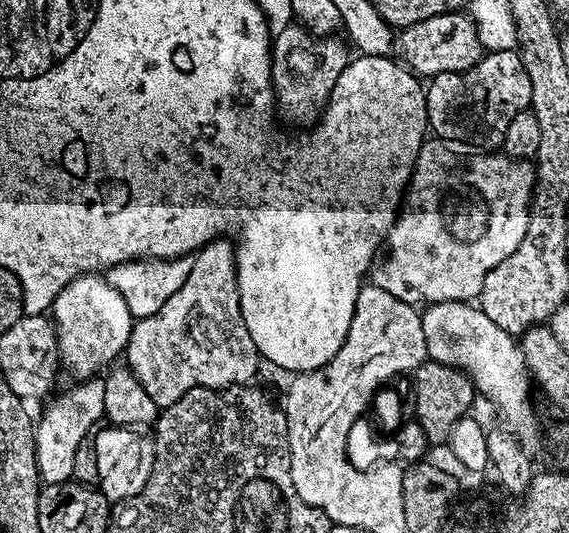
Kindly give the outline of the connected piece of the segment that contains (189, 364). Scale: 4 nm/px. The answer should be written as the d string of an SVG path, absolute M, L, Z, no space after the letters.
M218 239L209 241L202 249L197 250L193 257L191 275L187 275L187 279L183 282L183 287L179 287L179 291L175 291L175 295L171 295L171 299L167 299L167 303L163 303L163 307L159 307L159 311L155 311L155 315L147 315L146 317L134 320L133 330L129 336L129 342L125 348L123 357L129 366L129 370L135 375L135 379L139 379L139 383L143 383L143 391L147 391L147 395L151 395L151 399L155 399L158 410L171 407L171 403L183 399L183 395L187 395L187 391L191 391L192 389L228 389L230 385L243 385L252 382L252 377L257 373L259 354L257 344L253 342L251 335L247 331L247 327L243 323L243 315L239 307L237 255L232 240Z

